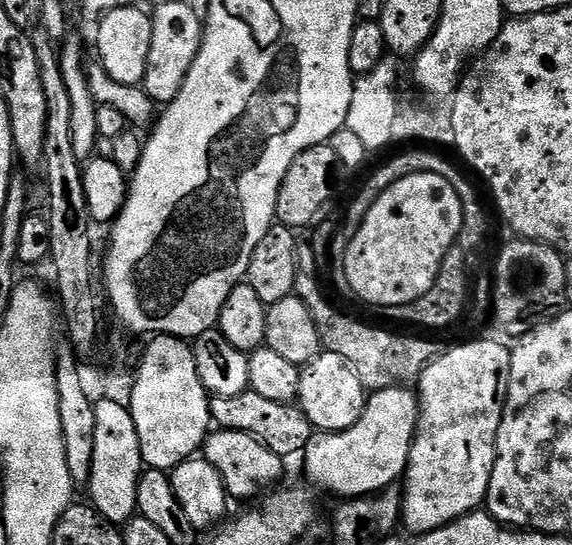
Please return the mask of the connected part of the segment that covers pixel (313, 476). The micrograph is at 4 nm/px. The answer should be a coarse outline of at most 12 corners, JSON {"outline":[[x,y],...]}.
{"outline":[[374,391],[359,421],[316,431],[308,480],[362,498],[404,475],[420,403]]}

